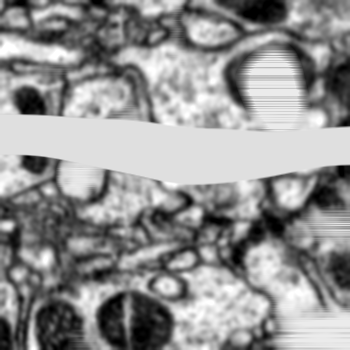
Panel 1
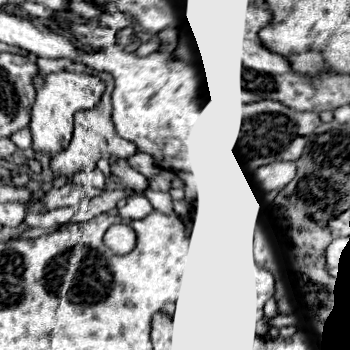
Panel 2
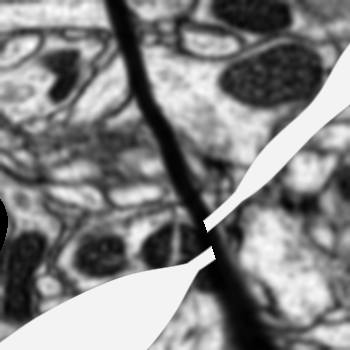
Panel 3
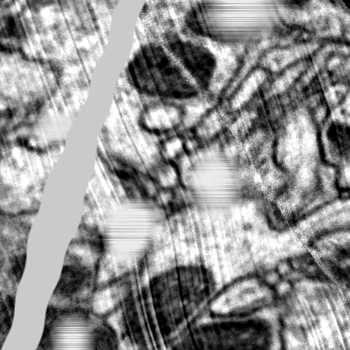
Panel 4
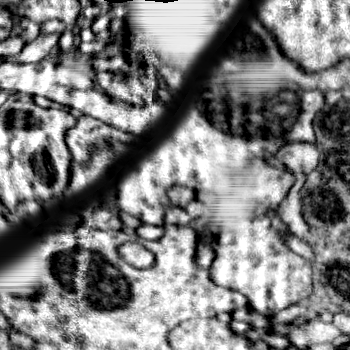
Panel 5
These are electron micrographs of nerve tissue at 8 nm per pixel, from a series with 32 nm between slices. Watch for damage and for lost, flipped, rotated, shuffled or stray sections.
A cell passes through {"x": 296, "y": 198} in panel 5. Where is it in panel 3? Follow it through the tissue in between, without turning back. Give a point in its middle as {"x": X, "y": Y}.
{"x": 326, "y": 204}

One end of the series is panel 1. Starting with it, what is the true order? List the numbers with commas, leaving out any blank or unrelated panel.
1, 2, 3, 4, 5

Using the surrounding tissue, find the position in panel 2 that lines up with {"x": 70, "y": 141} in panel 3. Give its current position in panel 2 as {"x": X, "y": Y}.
{"x": 27, "y": 171}

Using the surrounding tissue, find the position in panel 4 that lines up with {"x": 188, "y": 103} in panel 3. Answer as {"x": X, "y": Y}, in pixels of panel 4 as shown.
{"x": 215, "y": 236}

